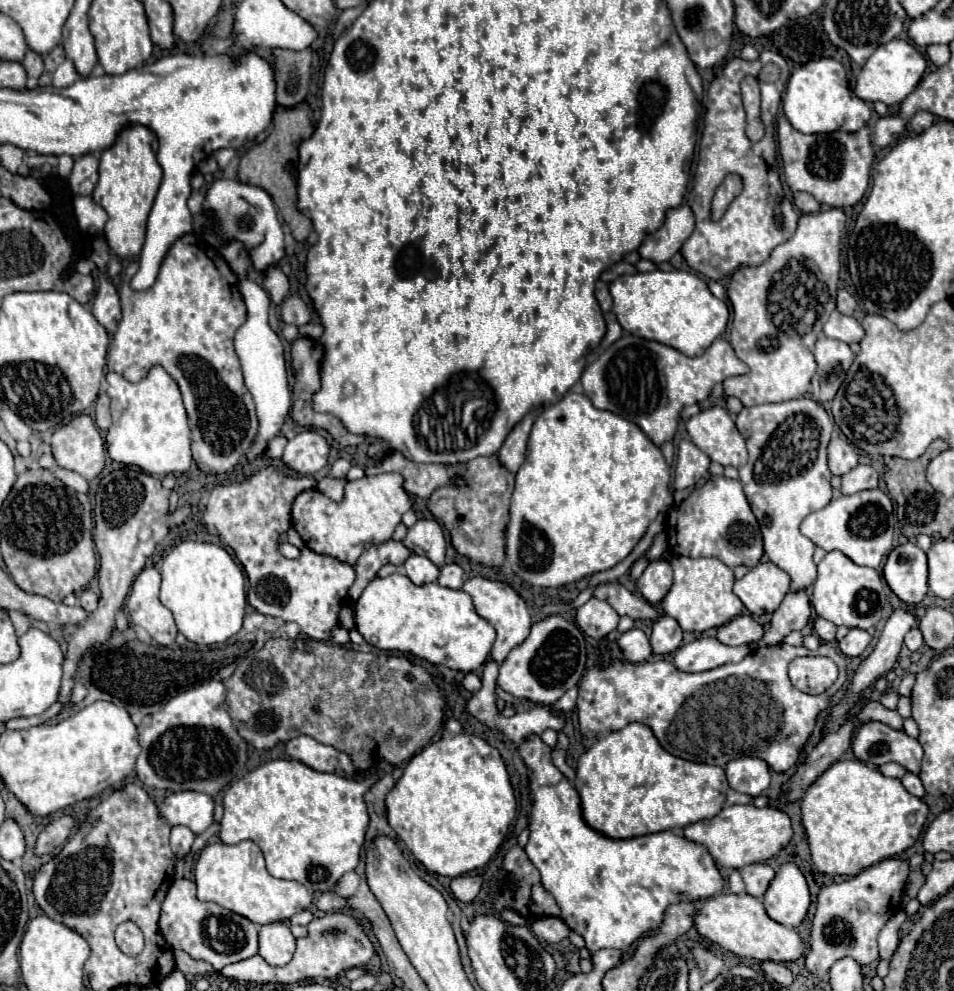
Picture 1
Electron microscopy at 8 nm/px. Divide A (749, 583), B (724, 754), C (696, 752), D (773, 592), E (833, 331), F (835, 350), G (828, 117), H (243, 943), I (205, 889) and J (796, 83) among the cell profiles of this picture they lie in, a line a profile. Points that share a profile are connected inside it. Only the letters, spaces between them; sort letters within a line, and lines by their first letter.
A D
B C
E
F
G J
H
I

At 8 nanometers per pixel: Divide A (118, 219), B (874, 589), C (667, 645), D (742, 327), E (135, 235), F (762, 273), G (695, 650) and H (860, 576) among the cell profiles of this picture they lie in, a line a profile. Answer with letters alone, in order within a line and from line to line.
A E
B H
C
D F
G

